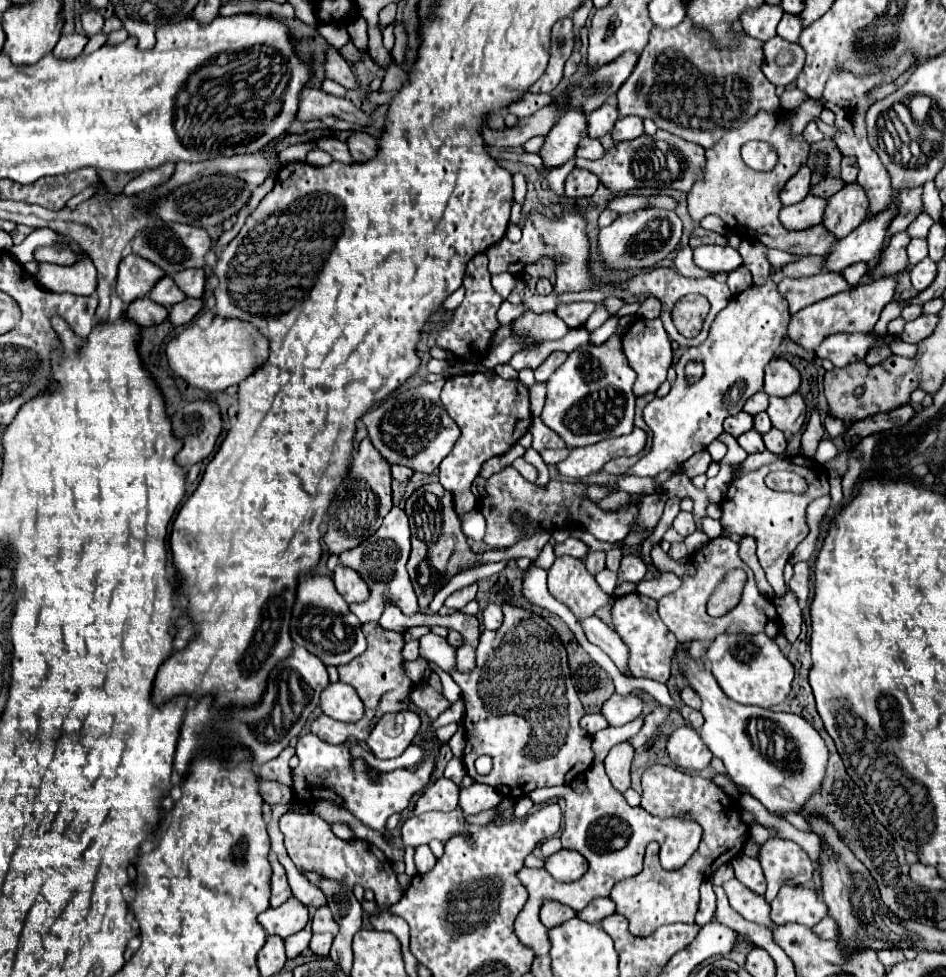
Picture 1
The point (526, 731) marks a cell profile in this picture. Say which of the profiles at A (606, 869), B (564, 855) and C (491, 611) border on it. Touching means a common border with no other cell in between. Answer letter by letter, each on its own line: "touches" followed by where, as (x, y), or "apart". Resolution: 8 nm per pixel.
A: touches (546, 786)
B: apart
C: touches (502, 621)

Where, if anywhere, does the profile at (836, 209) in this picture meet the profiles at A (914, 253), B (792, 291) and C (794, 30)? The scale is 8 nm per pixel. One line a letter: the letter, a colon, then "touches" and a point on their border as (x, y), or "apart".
A: apart
B: apart
C: apart

